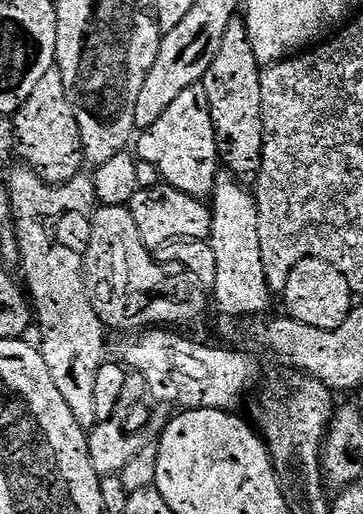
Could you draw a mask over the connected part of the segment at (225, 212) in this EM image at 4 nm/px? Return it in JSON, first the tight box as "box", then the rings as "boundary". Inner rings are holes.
{"box":[209,168,273,319],"boundary":[[[226,168],[215,174],[215,183],[209,195],[211,212],[211,237],[213,256],[217,259],[217,280],[213,287],[213,302],[219,305],[219,314],[228,318],[242,319],[243,314],[263,316],[268,313],[273,291],[267,285],[265,264],[261,260],[261,232],[259,231],[259,209],[255,195],[247,190],[242,181]]]}

